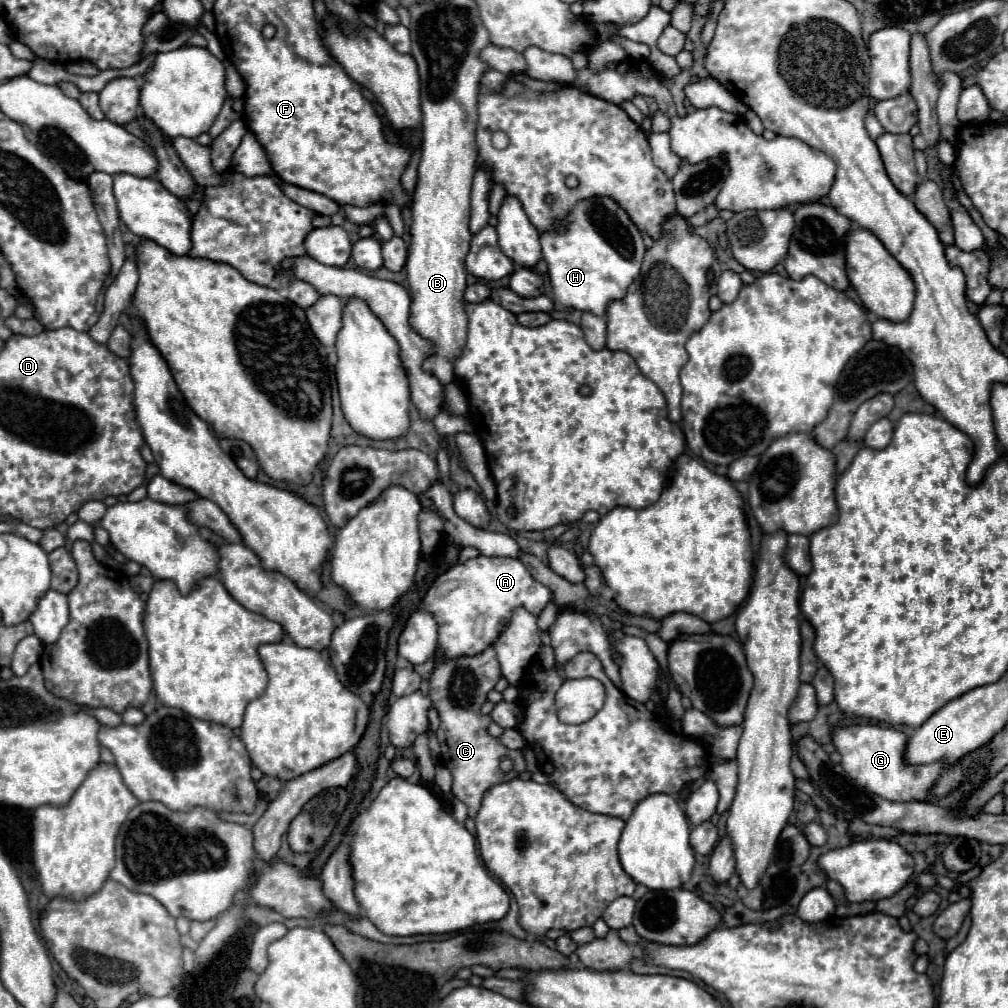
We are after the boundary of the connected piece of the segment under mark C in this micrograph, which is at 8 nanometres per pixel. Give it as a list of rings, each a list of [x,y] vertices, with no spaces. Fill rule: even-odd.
[[[488,646],[478,656],[458,656],[458,658],[446,658],[440,654],[432,674],[430,674],[430,698],[434,702],[434,708],[440,714],[440,730],[438,730],[438,742],[442,746],[440,762],[450,770],[454,784],[452,792],[458,800],[462,800],[468,806],[468,816],[474,818],[484,792],[500,782],[518,778],[524,770],[524,758],[520,750],[508,750],[498,742],[498,738],[492,738],[486,728],[492,722],[490,716],[480,714],[480,706],[486,702],[486,694],[494,688],[496,680],[500,678],[500,664],[496,658],[496,652],[492,646]],[[502,756],[510,756],[514,762],[512,772],[502,772],[500,762]]]

